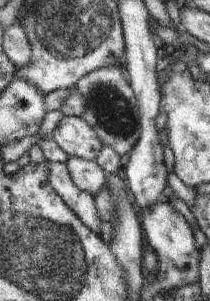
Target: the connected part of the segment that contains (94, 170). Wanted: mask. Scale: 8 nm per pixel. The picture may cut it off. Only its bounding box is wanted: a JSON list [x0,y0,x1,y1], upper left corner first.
[67,156,108,197]

